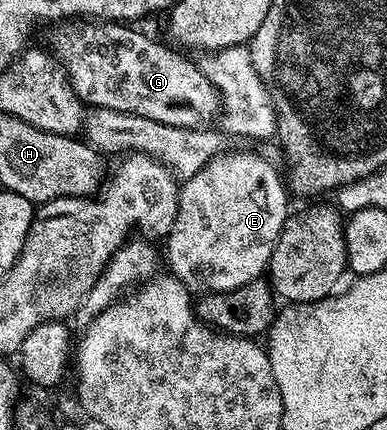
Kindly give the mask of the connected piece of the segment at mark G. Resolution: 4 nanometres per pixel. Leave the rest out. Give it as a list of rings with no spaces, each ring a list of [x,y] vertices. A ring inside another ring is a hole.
[[[67,20],[61,24],[55,25],[54,30],[50,34],[50,46],[48,45],[49,53],[53,54],[55,60],[61,64],[66,75],[70,77],[72,88],[78,93],[78,97],[82,99],[83,103],[90,108],[108,108],[116,112],[128,112],[136,116],[144,116],[148,120],[156,120],[160,124],[172,124],[176,128],[188,128],[189,130],[196,130],[199,128],[206,128],[211,125],[210,121],[217,119],[220,114],[220,99],[218,96],[218,89],[208,80],[208,76],[204,76],[201,69],[197,65],[194,66],[188,59],[174,51],[169,50],[162,42],[157,42],[154,38],[149,38],[142,30],[134,30],[133,25],[125,22],[108,22],[105,20]]]

